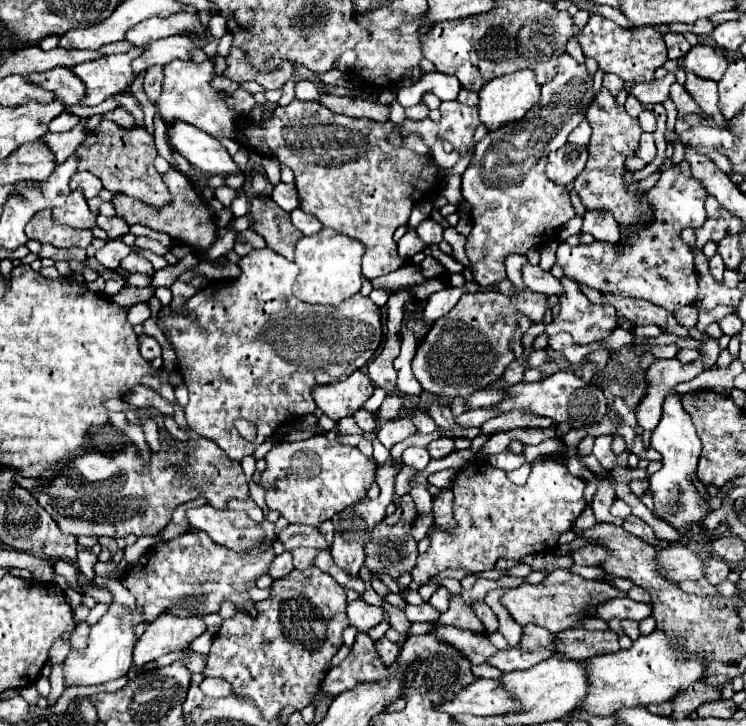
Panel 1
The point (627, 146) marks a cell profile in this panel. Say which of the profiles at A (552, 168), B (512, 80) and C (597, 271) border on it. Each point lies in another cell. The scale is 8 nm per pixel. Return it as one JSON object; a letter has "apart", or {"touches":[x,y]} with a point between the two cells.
{"A":{"touches":[585,163]},"B":"apart","C":{"touches":[641,229]}}

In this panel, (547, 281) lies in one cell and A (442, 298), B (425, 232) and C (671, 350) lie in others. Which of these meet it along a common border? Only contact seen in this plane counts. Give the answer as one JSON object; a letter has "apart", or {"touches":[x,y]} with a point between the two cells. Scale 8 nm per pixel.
{"A":"apart","B":"apart","C":"apart"}

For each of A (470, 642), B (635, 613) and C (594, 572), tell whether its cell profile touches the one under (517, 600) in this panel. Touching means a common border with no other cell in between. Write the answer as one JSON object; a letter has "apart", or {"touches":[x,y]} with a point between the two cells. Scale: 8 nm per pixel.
{"A":"apart","B":{"touches":[604,601]},"C":{"touches":[582,576]}}

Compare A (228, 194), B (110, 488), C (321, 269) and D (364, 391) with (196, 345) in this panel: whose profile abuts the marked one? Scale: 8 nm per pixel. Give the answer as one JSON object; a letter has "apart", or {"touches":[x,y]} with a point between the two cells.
{"A":"apart","B":{"touches":[216,444]},"C":{"touches":[314,303]},"D":{"touches":[328,384]}}

